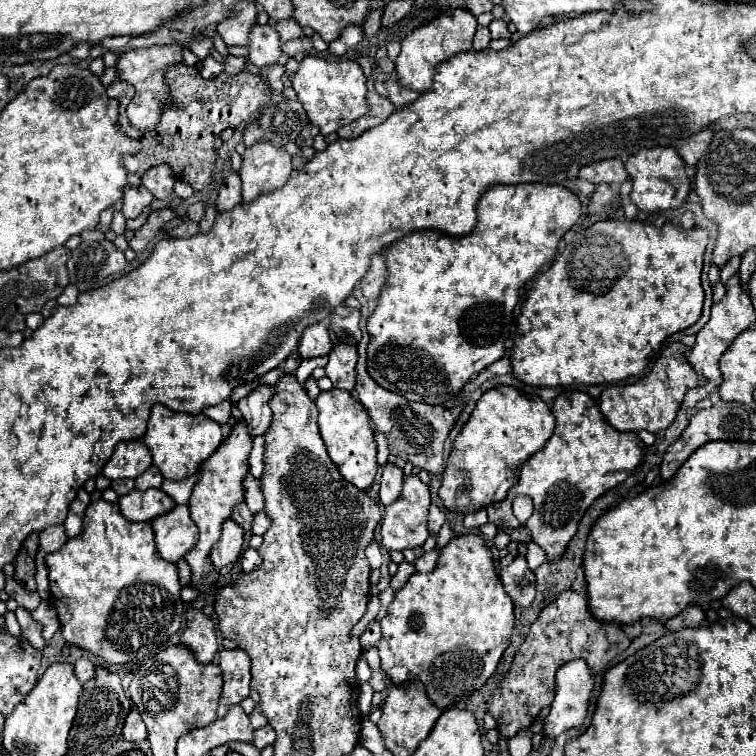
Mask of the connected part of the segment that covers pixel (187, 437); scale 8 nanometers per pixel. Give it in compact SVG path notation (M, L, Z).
M154 406L148 420L148 430L144 434L144 444L148 446L154 466L162 472L166 480L184 480L196 474L200 462L204 462L222 442L220 424L212 422L204 414L174 412L166 406Z

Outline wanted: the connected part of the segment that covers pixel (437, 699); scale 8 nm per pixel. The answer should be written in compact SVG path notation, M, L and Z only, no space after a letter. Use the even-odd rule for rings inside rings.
M466 534L452 538L438 558L438 566L432 572L414 572L404 588L396 590L394 602L388 606L388 614L380 620L382 638L376 644L380 652L382 670L394 684L408 680L420 680L430 694L430 700L446 710L458 700L478 690L496 670L504 650L510 644L514 628L514 604L506 594L496 570L492 552L478 534Z

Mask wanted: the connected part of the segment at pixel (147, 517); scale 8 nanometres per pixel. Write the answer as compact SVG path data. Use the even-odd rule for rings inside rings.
M134 488L130 494L122 496L118 504L120 504L122 514L128 520L150 522L152 518L166 514L174 506L174 500L166 492L156 490L156 488L150 488L150 490L144 490L144 492Z

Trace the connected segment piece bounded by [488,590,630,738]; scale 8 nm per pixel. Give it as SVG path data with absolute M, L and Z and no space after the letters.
M566 590L552 604L548 604L538 620L530 626L530 632L514 656L512 668L502 680L500 688L488 700L488 712L500 720L500 730L506 738L512 738L518 730L530 726L538 712L552 704L554 676L560 666L570 660L584 658L594 674L606 670L606 666L628 648L630 640L614 622L600 622L588 610L588 596L584 592Z

